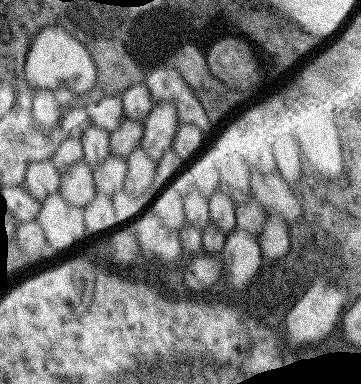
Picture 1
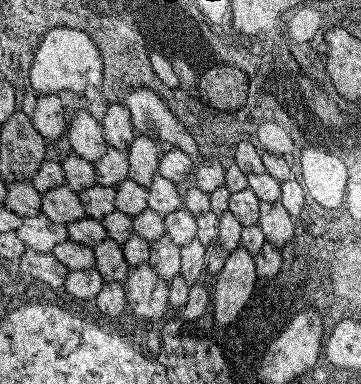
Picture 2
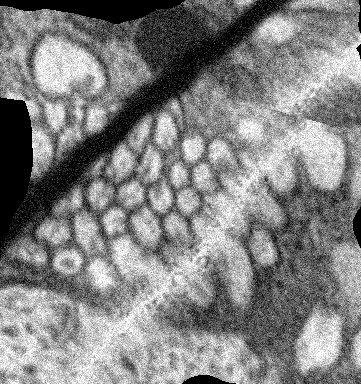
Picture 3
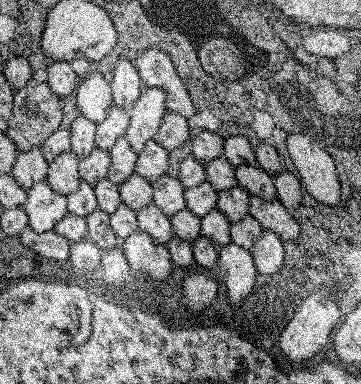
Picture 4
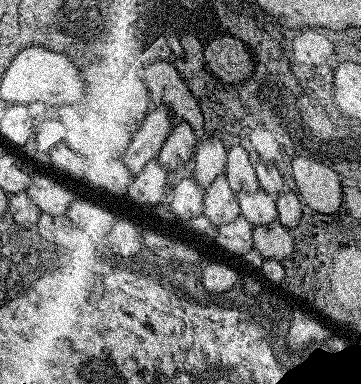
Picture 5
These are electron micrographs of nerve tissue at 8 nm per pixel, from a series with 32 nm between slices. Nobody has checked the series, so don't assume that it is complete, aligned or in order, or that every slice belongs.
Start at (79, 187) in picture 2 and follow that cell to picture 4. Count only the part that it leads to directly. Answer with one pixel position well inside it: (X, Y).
(83, 132)

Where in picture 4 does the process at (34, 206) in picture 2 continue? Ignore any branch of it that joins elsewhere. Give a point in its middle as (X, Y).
(31, 167)

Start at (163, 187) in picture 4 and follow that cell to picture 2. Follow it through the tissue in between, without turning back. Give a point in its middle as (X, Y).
(181, 226)

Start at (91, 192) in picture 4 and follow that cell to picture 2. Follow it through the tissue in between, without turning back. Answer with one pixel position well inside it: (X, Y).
(89, 232)

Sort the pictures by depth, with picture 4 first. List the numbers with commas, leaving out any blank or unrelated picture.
4, 1, 3, 5, 2

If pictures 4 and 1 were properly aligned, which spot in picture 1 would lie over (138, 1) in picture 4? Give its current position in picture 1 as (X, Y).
(120, 39)

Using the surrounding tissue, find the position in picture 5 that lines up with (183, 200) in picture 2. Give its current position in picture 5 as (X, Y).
(167, 199)

